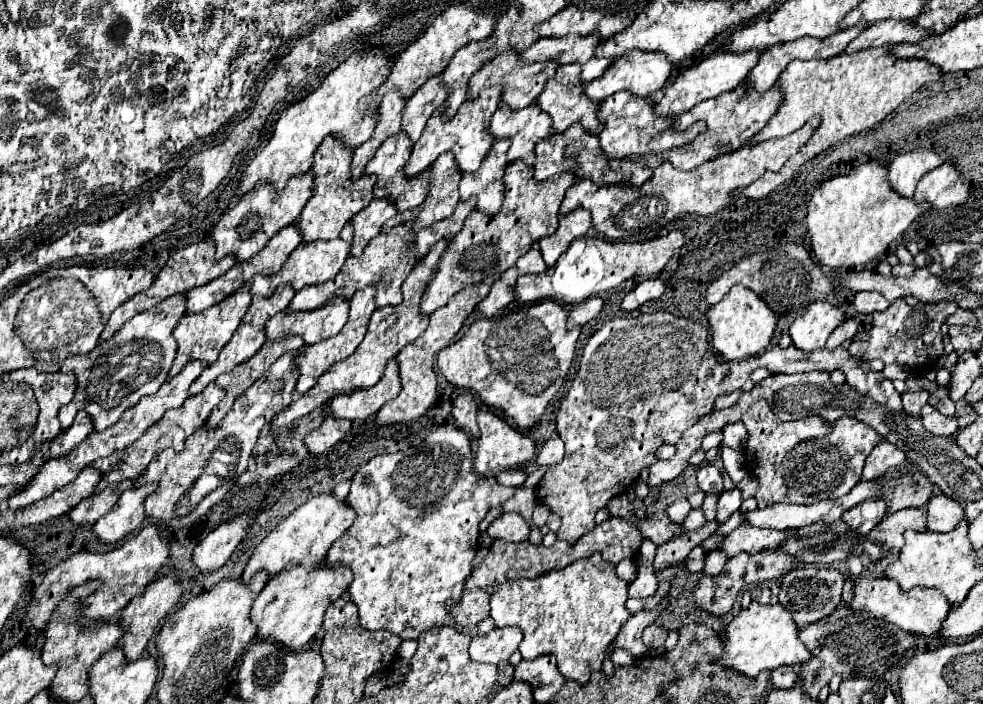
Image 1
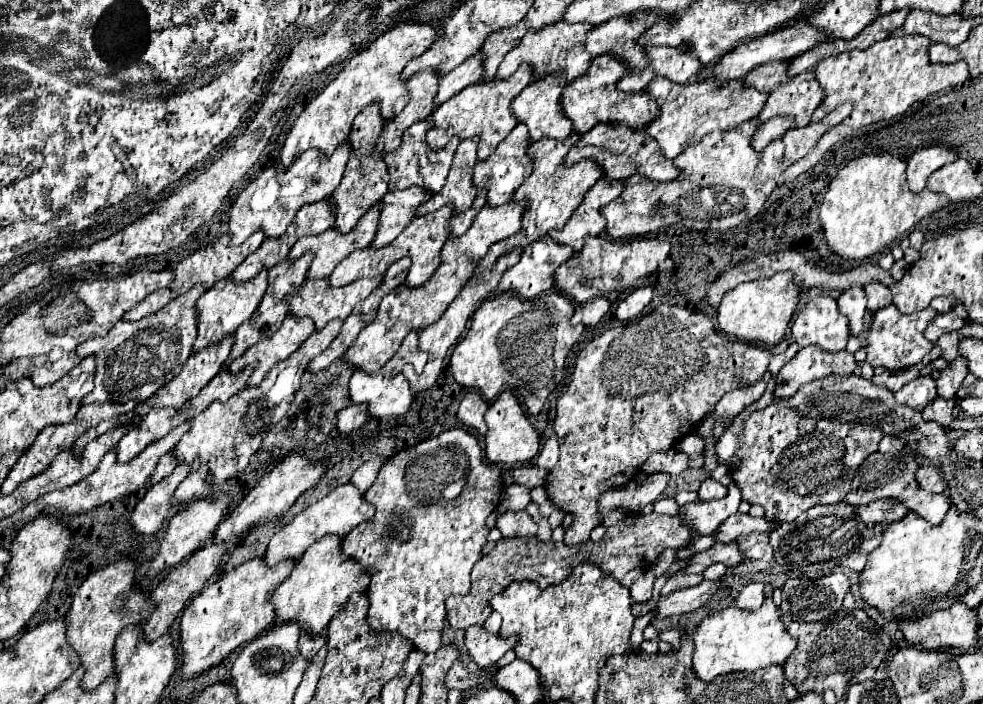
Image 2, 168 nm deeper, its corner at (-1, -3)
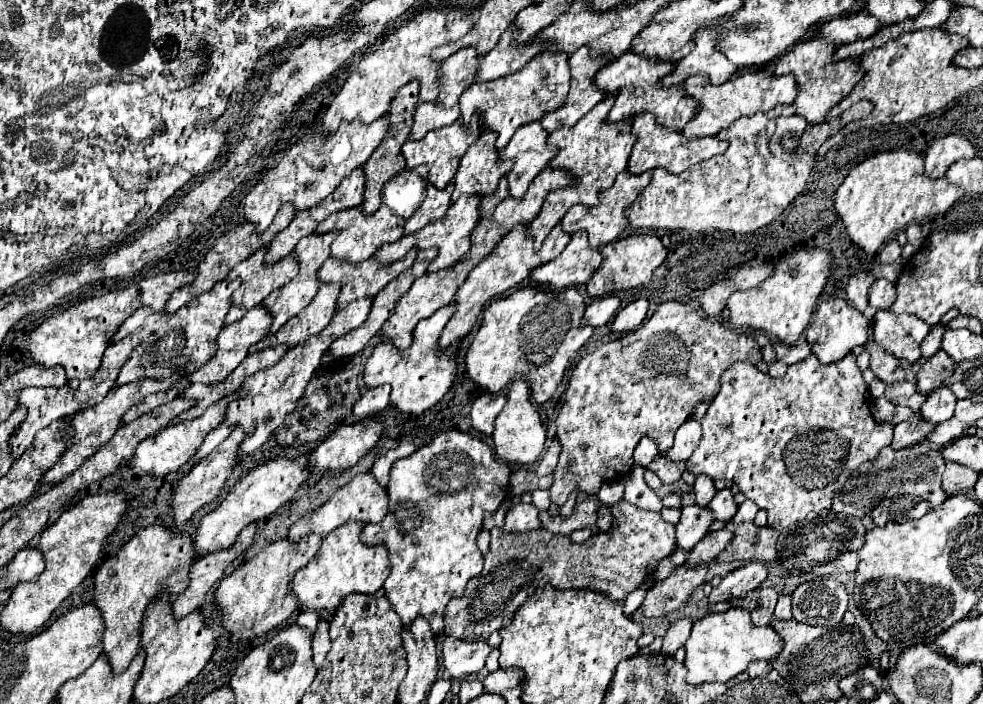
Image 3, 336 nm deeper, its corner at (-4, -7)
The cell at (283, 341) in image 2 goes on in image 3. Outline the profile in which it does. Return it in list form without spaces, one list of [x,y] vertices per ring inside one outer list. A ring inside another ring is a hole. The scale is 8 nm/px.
[[[342,282],[336,284],[322,284],[316,298],[308,308],[304,308],[300,314],[290,318],[286,326],[282,326],[276,332],[276,344],[288,344],[296,346],[298,342],[306,340],[312,334],[318,334],[328,326],[336,312],[338,294],[340,294]]]

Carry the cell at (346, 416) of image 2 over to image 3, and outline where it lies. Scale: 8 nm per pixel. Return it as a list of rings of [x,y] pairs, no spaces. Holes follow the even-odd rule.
[[[390,384],[386,386],[376,386],[376,388],[368,388],[362,398],[356,402],[354,406],[354,414],[356,418],[368,418],[368,416],[374,416],[378,414],[380,410],[386,408],[390,400]]]

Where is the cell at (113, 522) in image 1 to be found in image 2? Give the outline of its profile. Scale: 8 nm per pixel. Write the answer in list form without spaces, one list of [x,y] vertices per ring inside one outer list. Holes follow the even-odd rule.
[[[195,460],[191,466],[179,464],[171,472],[171,476],[163,478],[159,484],[147,490],[147,494],[137,502],[137,506],[129,514],[129,526],[137,534],[155,534],[161,528],[163,518],[169,514],[169,508],[175,504],[173,500],[175,488],[193,468],[197,468],[197,462],[199,460]]]

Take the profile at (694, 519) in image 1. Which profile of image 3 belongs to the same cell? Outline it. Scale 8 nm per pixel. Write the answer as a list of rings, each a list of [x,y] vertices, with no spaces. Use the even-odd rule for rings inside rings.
[[[620,500],[612,506],[612,512],[616,512],[614,516],[618,518],[618,526],[614,532],[596,532],[592,534],[586,542],[582,544],[574,544],[570,540],[570,536],[564,534],[552,534],[546,528],[536,528],[532,532],[504,532],[502,528],[492,528],[492,542],[490,542],[490,550],[484,556],[484,572],[480,574],[480,578],[474,578],[470,584],[470,590],[466,596],[466,604],[458,604],[456,608],[452,608],[452,612],[446,612],[446,620],[450,620],[456,626],[444,626],[444,634],[458,638],[458,640],[466,640],[466,642],[480,642],[480,640],[488,640],[488,636],[504,626],[508,626],[514,618],[514,612],[522,606],[522,602],[526,602],[528,596],[532,596],[538,588],[542,588],[544,584],[552,584],[554,588],[588,588],[594,592],[602,592],[606,594],[612,602],[616,600],[626,600],[626,596],[640,588],[640,584],[644,582],[646,574],[652,574],[658,566],[658,562],[662,558],[666,558],[668,554],[672,554],[674,546],[674,524],[668,524],[662,520],[660,512],[650,512],[650,510],[642,510],[632,506],[626,500]]]

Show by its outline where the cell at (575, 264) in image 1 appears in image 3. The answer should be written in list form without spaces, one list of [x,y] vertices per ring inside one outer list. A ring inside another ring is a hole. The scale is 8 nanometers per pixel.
[[[638,234],[638,236],[628,236],[628,238],[622,238],[622,240],[614,240],[614,242],[602,246],[600,252],[604,256],[604,262],[594,272],[594,278],[590,278],[590,282],[586,284],[586,292],[594,298],[646,284],[652,278],[654,268],[658,268],[666,260],[666,248],[662,246],[660,238],[650,236],[650,234]]]

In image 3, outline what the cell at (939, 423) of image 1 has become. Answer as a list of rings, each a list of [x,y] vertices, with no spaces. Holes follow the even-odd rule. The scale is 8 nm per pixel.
[[[942,386],[942,388],[936,388],[932,390],[928,396],[926,396],[926,402],[922,404],[922,414],[928,422],[932,424],[938,424],[938,422],[944,422],[948,418],[952,418],[954,414],[954,404],[956,404],[956,396],[952,394],[950,388]]]

